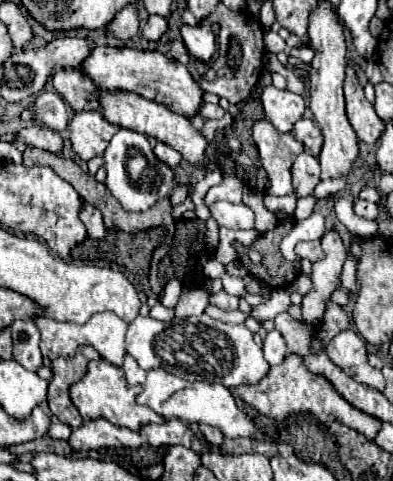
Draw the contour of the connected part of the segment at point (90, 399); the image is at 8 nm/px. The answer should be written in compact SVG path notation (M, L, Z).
M99 359L99 361L91 361L87 375L79 383L75 383L71 387L71 401L75 403L75 407L79 409L79 413L81 413L81 417L85 421L103 417L103 419L111 421L113 425L127 427L131 431L139 431L143 425L149 425L149 423L161 423L161 421L165 421L153 409L141 407L141 405L135 403L135 397L139 395L139 391L141 391L139 385L131 387L131 385L125 383L123 371L119 367L111 365L105 359Z

